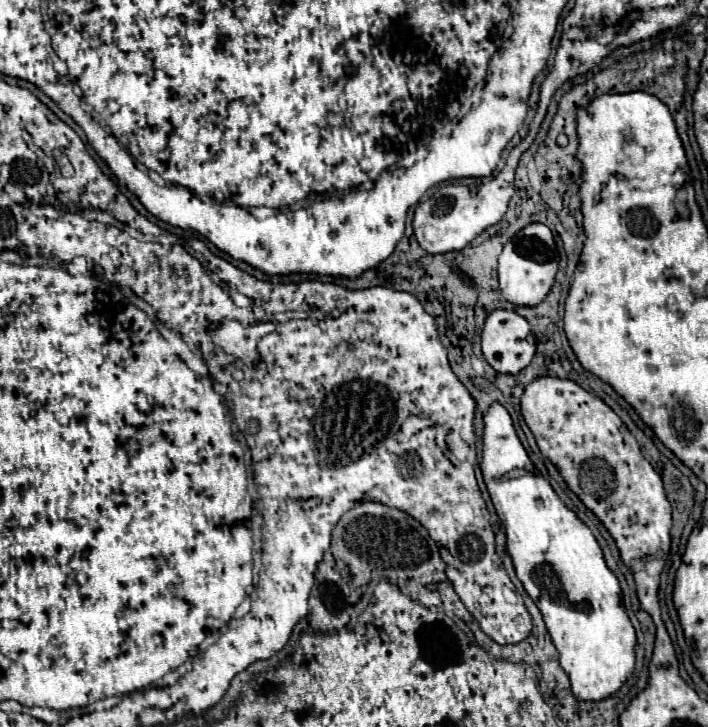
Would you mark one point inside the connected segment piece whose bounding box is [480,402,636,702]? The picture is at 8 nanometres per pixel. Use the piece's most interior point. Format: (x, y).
(557, 558)

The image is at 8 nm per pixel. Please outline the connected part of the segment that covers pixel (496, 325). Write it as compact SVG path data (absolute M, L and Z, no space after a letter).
M496 310L486 318L484 330L482 330L482 352L486 362L500 374L512 374L516 376L520 370L524 370L536 352L536 340L530 336L530 324L510 310Z

